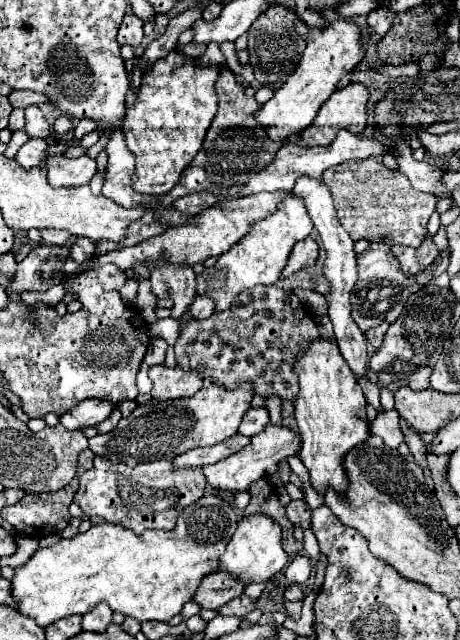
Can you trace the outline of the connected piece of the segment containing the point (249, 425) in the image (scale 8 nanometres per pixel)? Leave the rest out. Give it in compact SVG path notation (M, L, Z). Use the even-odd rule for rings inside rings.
M264 407L248 409L248 413L244 415L244 419L240 423L238 433L246 435L246 437L252 437L254 433L260 433L268 423L270 423L270 417L268 417L268 411Z

